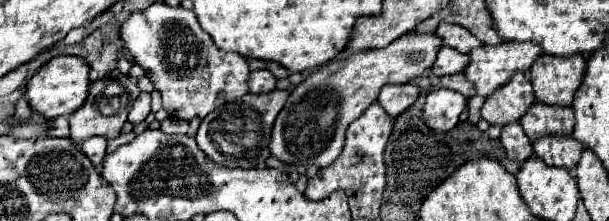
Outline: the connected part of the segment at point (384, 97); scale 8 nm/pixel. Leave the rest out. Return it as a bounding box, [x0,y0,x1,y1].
[377,85,419,117]

